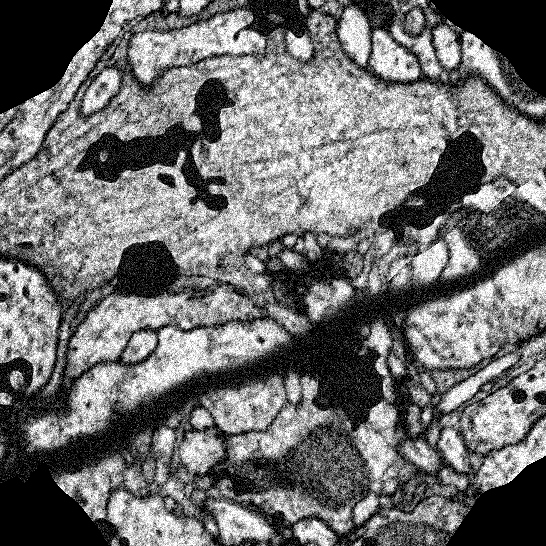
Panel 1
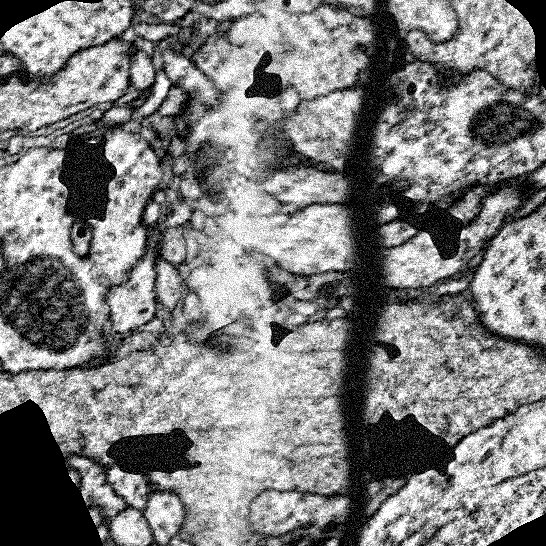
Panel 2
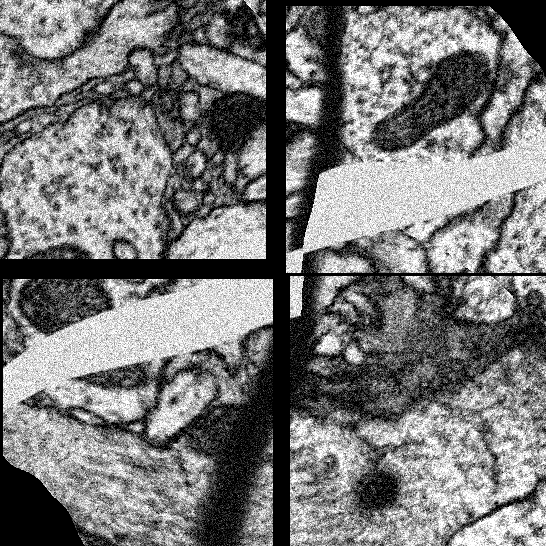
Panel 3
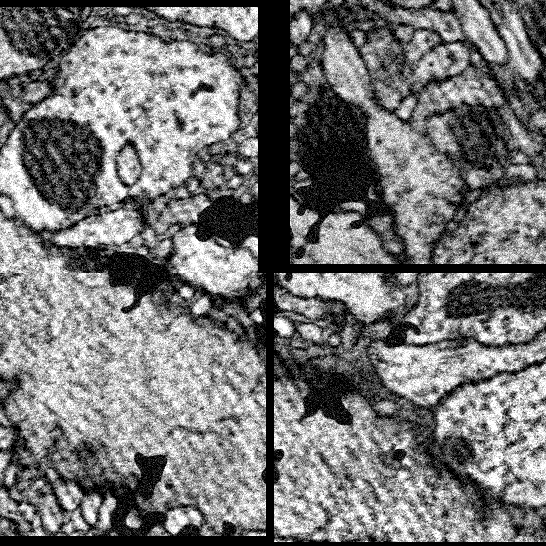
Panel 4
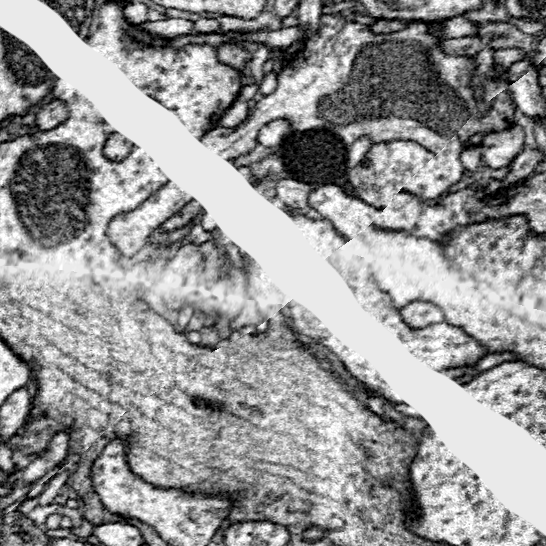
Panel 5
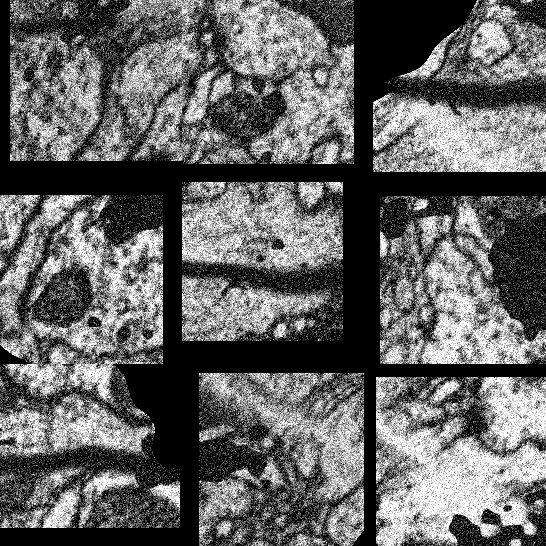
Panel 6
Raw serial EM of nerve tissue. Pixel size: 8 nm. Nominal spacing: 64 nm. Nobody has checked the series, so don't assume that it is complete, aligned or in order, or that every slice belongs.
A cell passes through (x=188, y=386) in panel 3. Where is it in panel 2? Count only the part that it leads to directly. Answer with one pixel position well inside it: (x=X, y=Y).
(x=133, y=303)

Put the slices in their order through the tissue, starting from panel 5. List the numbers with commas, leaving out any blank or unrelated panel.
5, 1, 2, 6, 4, 3

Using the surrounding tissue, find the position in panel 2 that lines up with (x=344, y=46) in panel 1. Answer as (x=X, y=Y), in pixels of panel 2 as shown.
(x=180, y=505)

